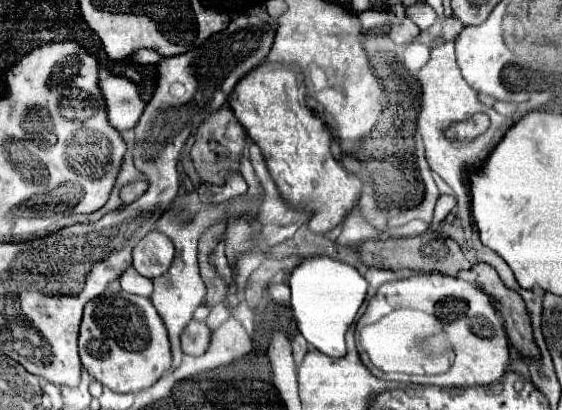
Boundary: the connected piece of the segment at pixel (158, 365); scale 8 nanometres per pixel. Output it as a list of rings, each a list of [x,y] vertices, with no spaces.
[[[127,292],[103,294],[85,304],[79,332],[79,356],[83,368],[113,392],[149,388],[171,368],[173,360],[165,324],[161,324],[161,316],[157,316],[151,300]]]

